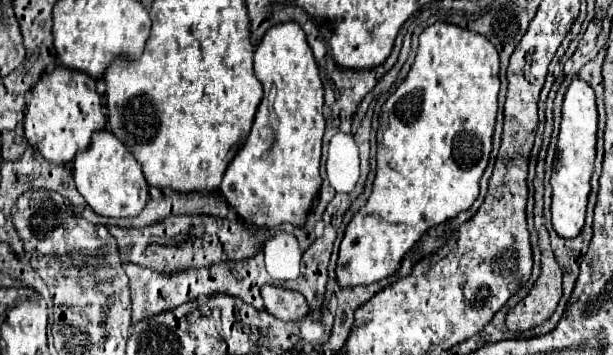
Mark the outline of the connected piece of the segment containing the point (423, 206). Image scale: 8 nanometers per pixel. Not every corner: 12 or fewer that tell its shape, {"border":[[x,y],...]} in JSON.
{"border":[[446,22],[382,106],[340,286],[478,198],[500,56]]}

